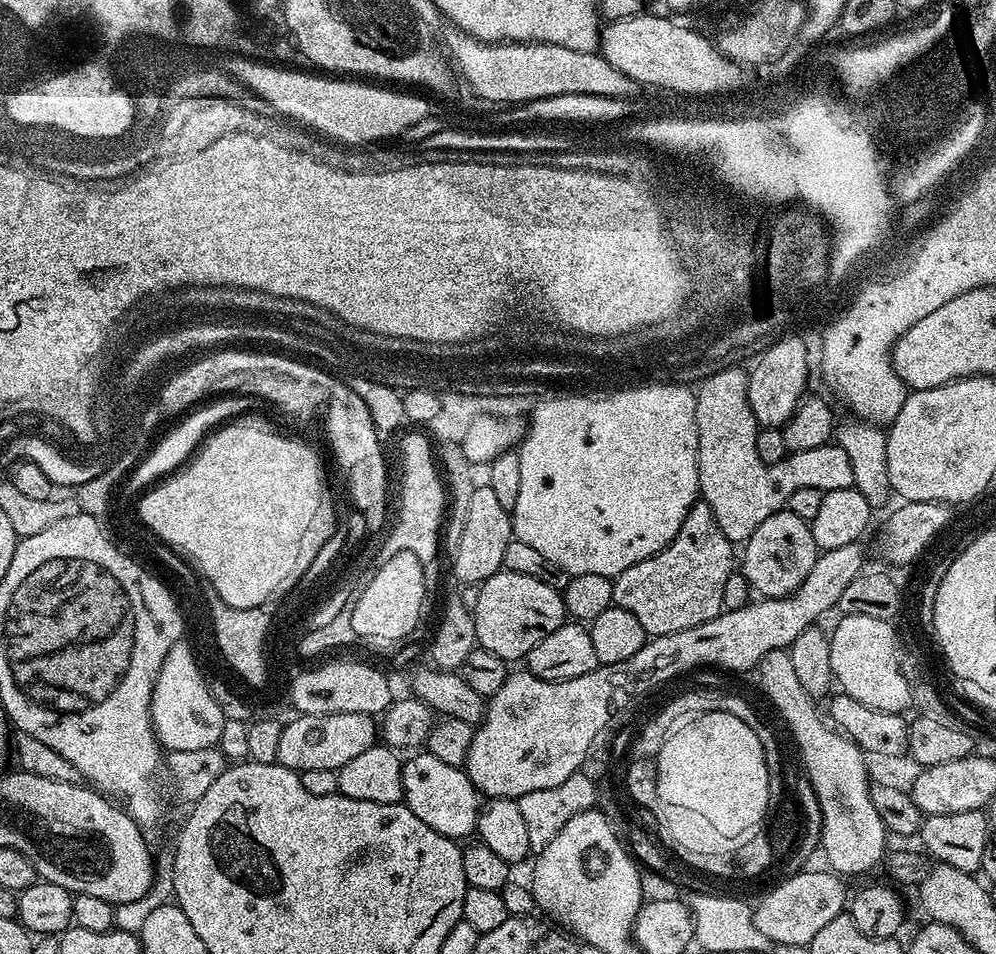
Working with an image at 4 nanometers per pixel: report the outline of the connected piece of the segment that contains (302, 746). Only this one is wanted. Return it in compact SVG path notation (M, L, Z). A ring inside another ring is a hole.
M366 714L297 715L281 730L275 763L301 773L306 770L339 769L350 758L358 758L362 750L370 750L378 740L378 724Z

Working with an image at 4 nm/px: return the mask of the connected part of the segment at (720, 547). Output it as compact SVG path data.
M703 502L693 504L686 514L678 534L658 554L622 570L612 580L613 605L622 610L630 610L638 622L642 622L642 630L649 637L674 634L678 630L690 630L690 626L698 626L702 622L710 622L710 618L719 616L725 611L722 602L722 589L726 586L726 578L734 571L732 564L733 541L722 534L718 522L714 522L714 514L710 506Z

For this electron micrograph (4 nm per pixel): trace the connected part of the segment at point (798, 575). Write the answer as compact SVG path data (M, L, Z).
M788 509L776 511L766 518L744 542L743 548L740 568L749 587L757 595L769 599L788 596L797 589L810 574L820 553L809 521L798 518Z

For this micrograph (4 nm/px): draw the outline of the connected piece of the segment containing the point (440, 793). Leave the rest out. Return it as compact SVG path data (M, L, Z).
M426 750L416 753L417 756L403 761L402 803L410 810L414 810L414 814L418 814L418 818L422 818L422 822L426 822L430 830L438 830L438 834L453 838L468 835L471 837L476 830L482 796L470 782L467 771L463 767L449 766L448 763L434 758L434 754Z

